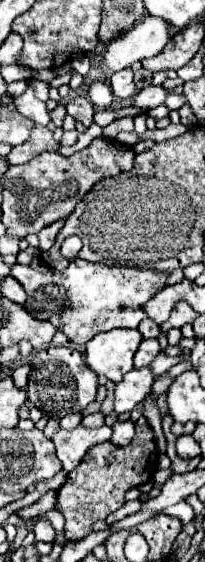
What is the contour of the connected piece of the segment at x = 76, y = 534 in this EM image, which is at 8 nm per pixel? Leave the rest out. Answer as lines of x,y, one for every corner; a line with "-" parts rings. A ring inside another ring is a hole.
146,417
136,421
136,435
130,445
114,447
110,441
94,445
86,451
80,465
68,473
68,481
56,493
56,505
66,519
66,539
78,541
90,533
90,527
106,519
110,513
120,509
124,501
124,493
132,487
140,487
152,479
154,467
158,465
158,451
154,443
154,433

